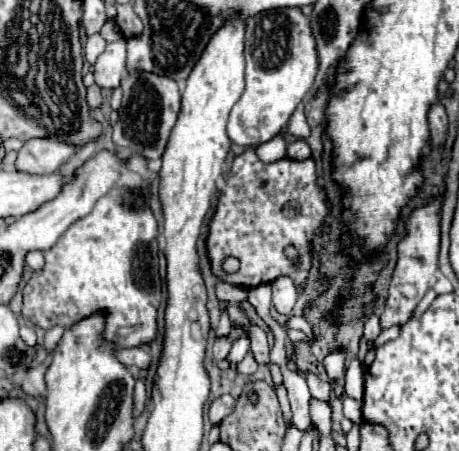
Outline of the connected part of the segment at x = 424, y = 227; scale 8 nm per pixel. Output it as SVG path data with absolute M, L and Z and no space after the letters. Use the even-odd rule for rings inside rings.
M432 200L424 208L412 212L408 220L408 232L398 244L398 264L388 288L388 300L386 300L384 312L380 316L382 330L396 324L406 324L416 304L436 284L438 250L440 250L440 200Z

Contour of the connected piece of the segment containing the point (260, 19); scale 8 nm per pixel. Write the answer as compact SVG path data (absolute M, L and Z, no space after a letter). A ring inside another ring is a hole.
M276 8L246 20L246 90L230 112L228 136L234 144L254 148L282 132L302 98L312 90L318 52L310 18L300 8ZM250 132L256 134L250 134Z

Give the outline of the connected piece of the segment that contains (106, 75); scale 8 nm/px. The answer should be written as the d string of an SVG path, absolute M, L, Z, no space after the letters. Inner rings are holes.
M126 40L106 46L94 64L94 78L100 88L118 88L126 72Z

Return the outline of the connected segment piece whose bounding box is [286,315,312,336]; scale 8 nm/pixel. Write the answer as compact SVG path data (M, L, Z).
M290 315L286 325L291 329L302 331L306 336L307 334L312 334L312 328L310 324L303 317Z

